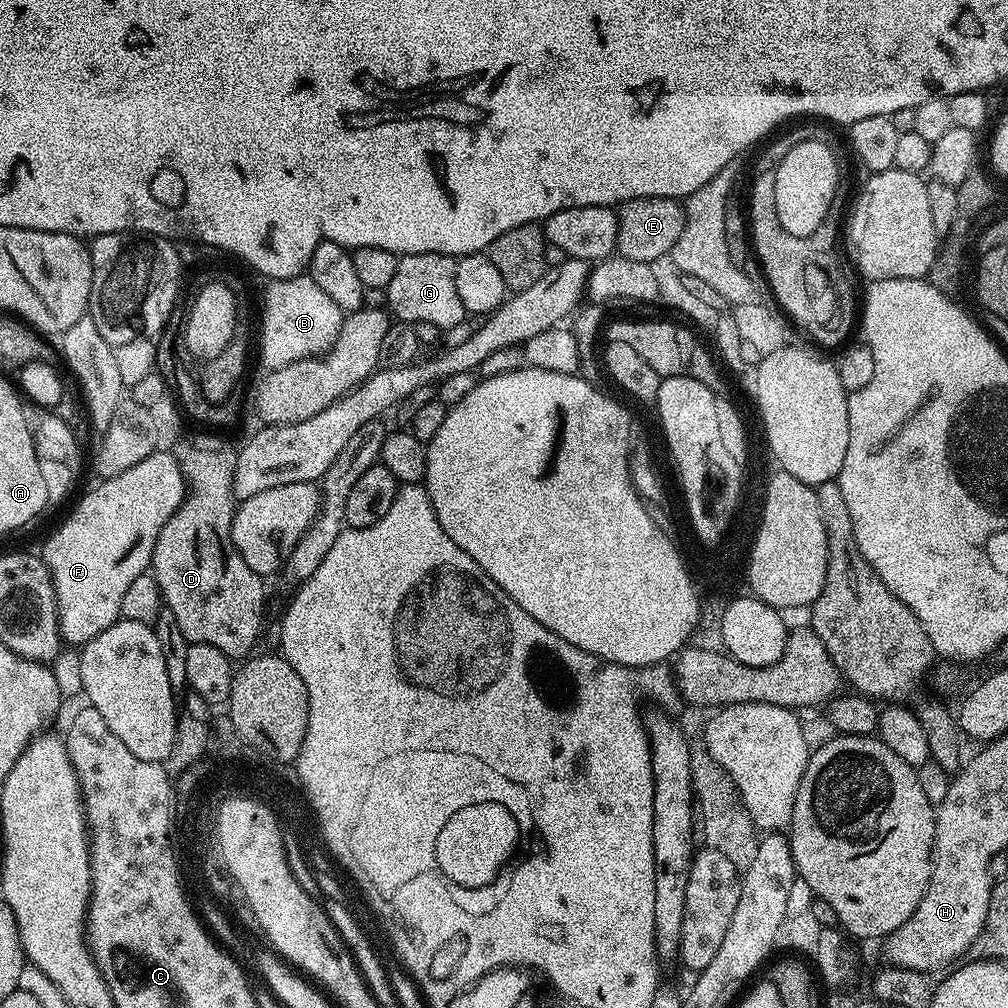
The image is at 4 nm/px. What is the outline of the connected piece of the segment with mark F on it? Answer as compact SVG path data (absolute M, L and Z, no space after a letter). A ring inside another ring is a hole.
M163 450L151 452L149 456L142 458L142 462L138 462L138 466L130 466L130 470L122 470L122 474L101 479L99 483L100 485L97 488L90 489L73 506L72 513L49 534L48 541L44 544L44 552L42 551L43 562L48 567L49 574L52 575L52 585L56 595L56 609L58 610L58 622L60 623L60 639L65 645L86 645L94 638L98 638L98 634L102 634L102 630L106 630L111 624L115 624L117 620L121 619L122 597L126 595L126 589L134 583L134 578L145 575L149 571L152 555L154 554L154 546L158 542L158 534L162 530L162 526L166 526L166 522L175 514L178 506L186 499L186 493L184 493L186 481L177 457L172 452L170 454L163 452Z

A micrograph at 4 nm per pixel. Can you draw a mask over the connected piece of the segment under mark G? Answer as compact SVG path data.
M410 252L401 255L398 270L394 270L394 279L386 290L387 311L397 321L411 325L427 321L443 330L462 322L466 313L454 283L455 269L456 260L441 252Z

